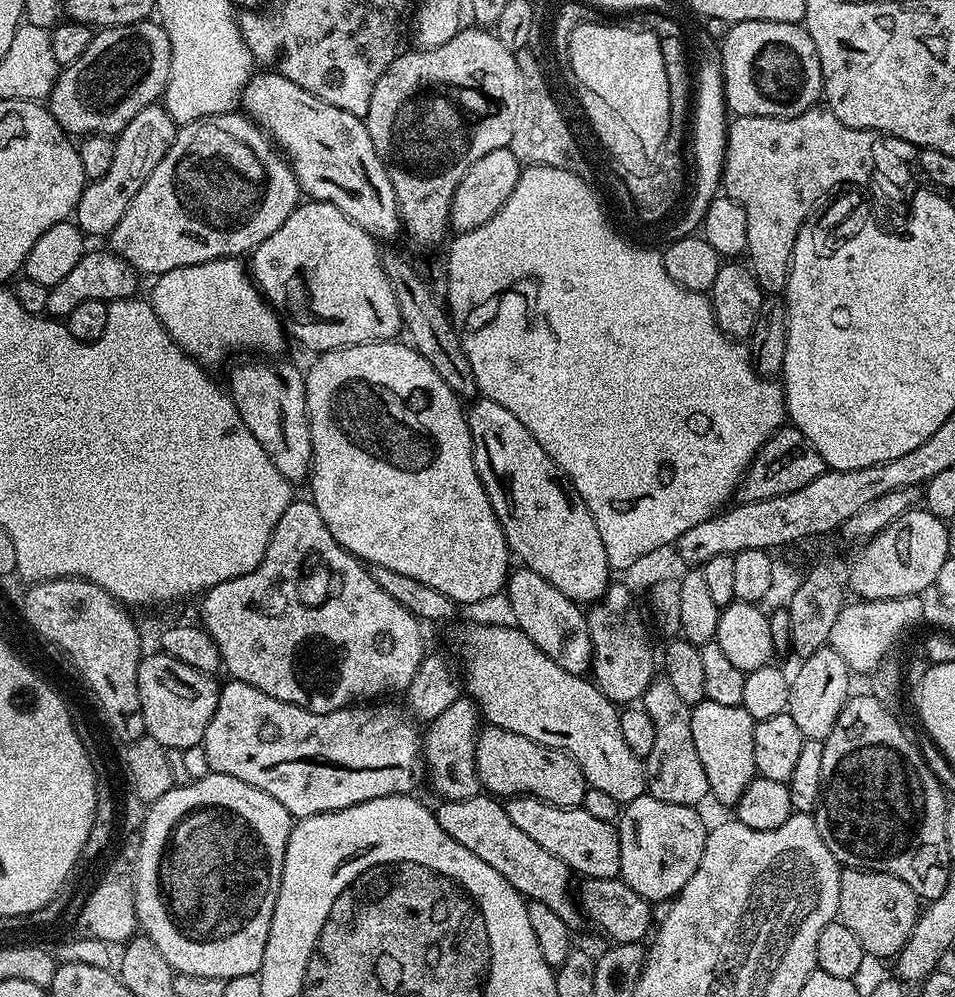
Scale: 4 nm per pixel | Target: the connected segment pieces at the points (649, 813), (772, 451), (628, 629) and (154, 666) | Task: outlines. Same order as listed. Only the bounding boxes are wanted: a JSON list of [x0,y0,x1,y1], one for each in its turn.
[[618,794,709,902],[738,426,826,502],[587,583,658,706],[138,651,220,748]]

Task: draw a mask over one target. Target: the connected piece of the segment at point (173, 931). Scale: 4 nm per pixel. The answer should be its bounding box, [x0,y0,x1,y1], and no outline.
[136,771,294,980]

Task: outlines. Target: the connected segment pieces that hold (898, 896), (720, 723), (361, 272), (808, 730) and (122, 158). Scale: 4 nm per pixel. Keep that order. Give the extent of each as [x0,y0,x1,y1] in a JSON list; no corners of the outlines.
[[838,868,922,958],[690,699,758,806],[250,199,401,354],[787,646,854,740],[74,102,177,235]]

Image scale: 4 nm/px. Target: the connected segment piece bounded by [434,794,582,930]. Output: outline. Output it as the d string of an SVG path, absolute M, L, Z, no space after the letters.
M481 794L465 800L446 800L437 805L435 805L434 811L438 818L438 826L442 826L442 830L446 830L446 834L450 834L450 838L454 838L454 842L466 846L466 850L470 850L470 854L478 854L478 858L482 858L482 862L486 862L486 866L494 866L494 870L498 870L498 874L502 874L502 878L506 878L506 882L510 882L510 886L514 886L514 890L518 890L521 896L529 901L537 900L540 903L545 903L550 910L554 910L554 914L568 924L570 929L576 930L580 920L582 924L582 913L574 899L573 889L572 892L568 889L570 869L566 866L566 862L562 862L562 858L554 858L554 854L550 854L550 850L542 850L542 846L538 846L538 842L534 842L534 838L530 838L523 830L518 830L518 826L514 826L514 822L510 822L507 807L497 797L491 794Z

